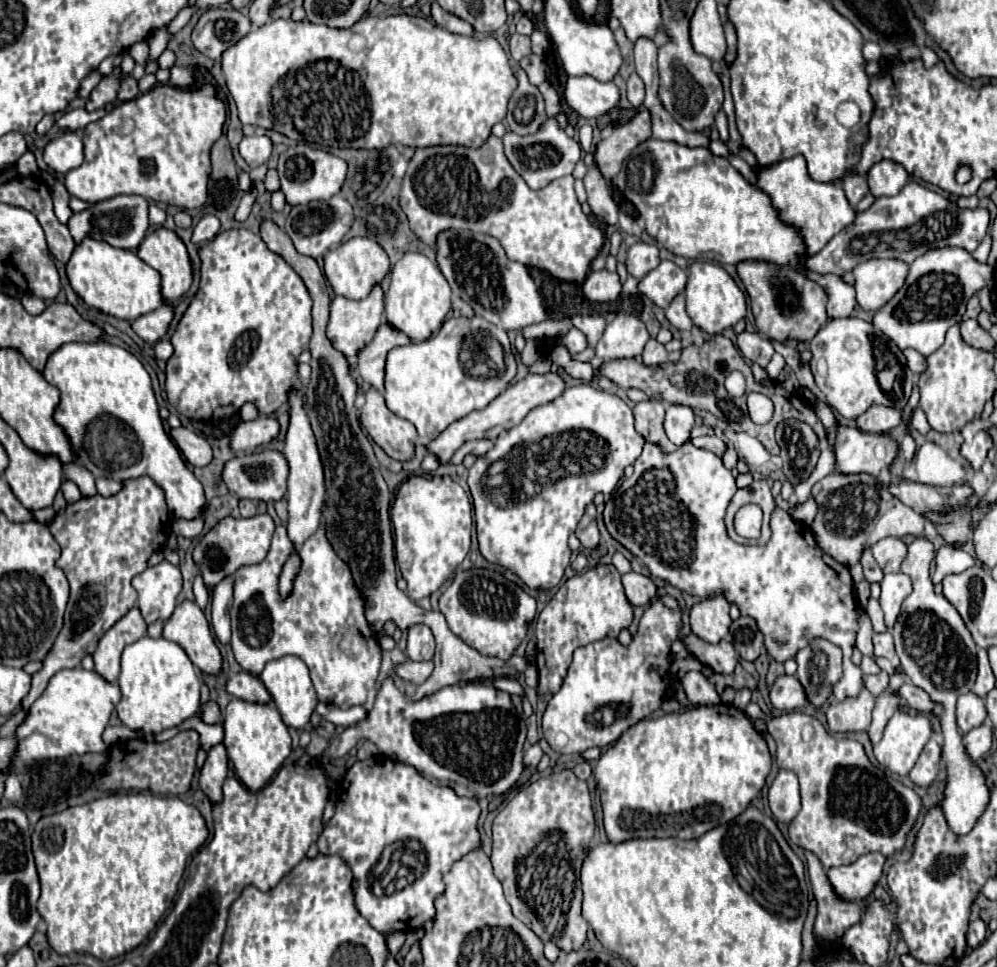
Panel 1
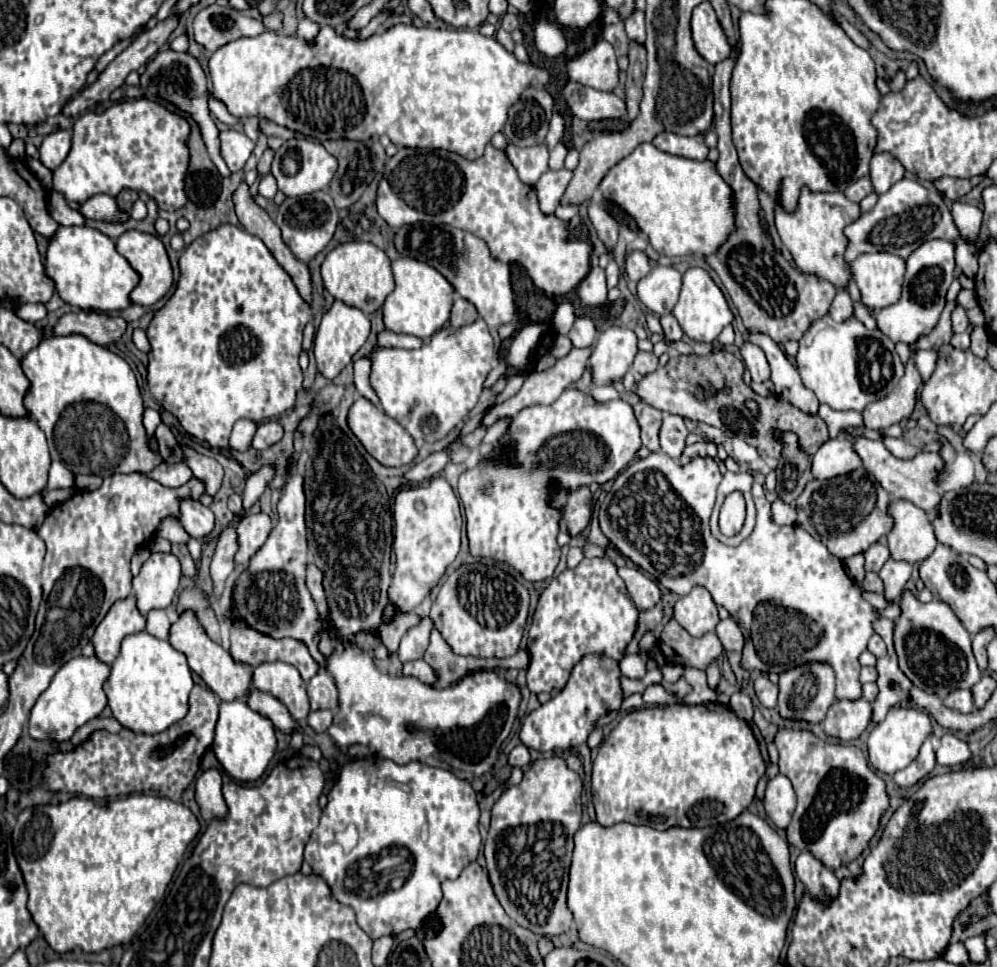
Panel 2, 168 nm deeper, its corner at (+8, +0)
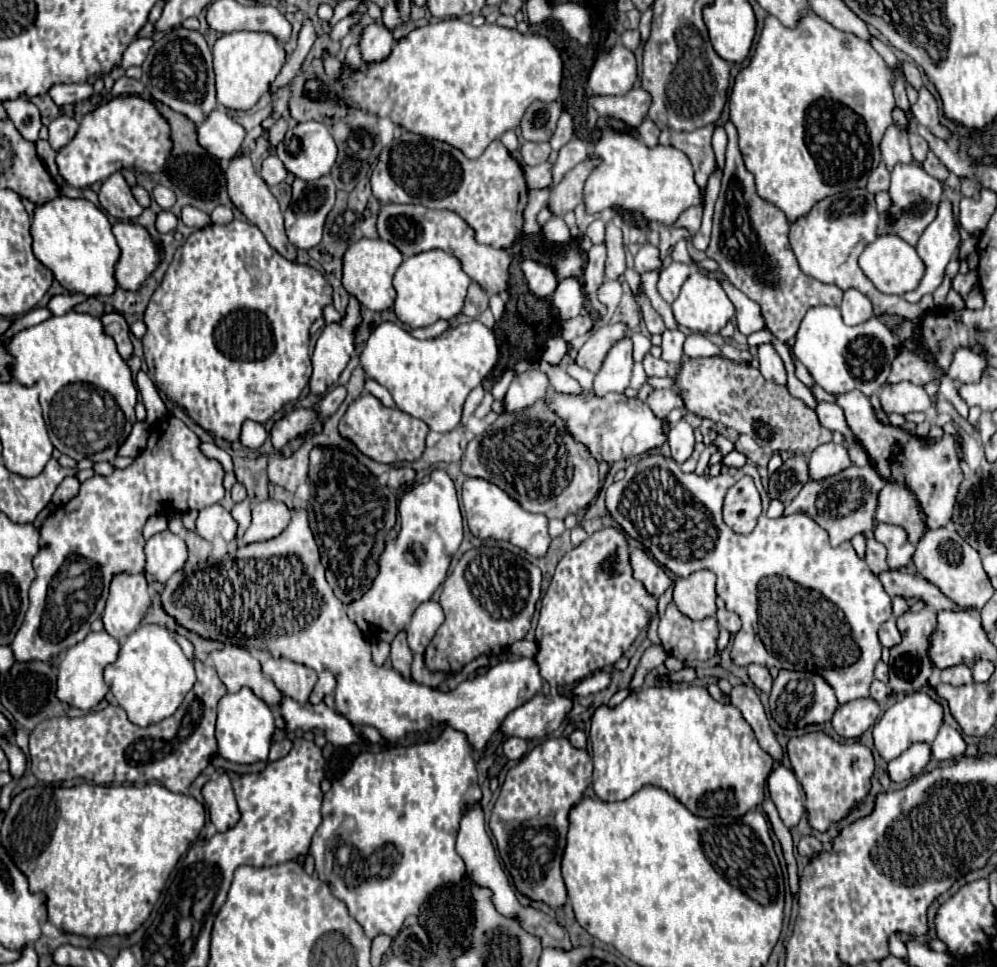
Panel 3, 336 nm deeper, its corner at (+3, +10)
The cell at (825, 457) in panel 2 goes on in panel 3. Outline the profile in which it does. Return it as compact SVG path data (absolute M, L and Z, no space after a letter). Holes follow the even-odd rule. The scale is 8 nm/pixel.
M826 442L818 446L810 456L810 474L812 478L828 478L852 464L848 448L844 444Z

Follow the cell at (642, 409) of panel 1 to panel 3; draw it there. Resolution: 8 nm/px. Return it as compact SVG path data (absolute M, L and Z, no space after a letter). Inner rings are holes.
M664 388L664 390L652 390L646 404L650 406L650 410L654 412L654 416L664 418L668 416L674 408L682 406L678 400L678 392L674 388Z

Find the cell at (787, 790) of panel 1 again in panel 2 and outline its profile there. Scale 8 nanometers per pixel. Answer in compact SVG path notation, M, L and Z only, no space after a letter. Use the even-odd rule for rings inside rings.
M777 774L775 778L769 780L763 804L765 804L767 816L775 822L777 828L789 826L795 810L795 792L791 782L783 774Z

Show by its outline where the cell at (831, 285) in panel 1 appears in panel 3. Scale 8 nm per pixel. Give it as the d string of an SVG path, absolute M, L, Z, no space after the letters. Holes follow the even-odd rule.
M854 288L844 292L844 300L842 300L840 312L842 312L842 318L844 318L844 322L848 326L862 324L862 322L866 322L866 320L870 320L874 316L870 300L862 292L858 292Z

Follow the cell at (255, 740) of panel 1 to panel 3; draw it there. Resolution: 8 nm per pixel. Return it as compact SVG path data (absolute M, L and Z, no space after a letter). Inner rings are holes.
M242 688L236 693L227 693L218 703L216 720L218 754L230 762L254 764L266 760L274 730L276 724L270 706L248 688Z

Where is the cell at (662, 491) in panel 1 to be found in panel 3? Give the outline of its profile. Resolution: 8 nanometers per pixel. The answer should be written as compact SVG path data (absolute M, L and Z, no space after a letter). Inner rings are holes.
M646 454L626 468L626 476L614 482L606 490L606 508L610 516L622 526L622 530L638 540L652 556L666 566L672 574L686 578L698 570L710 570L717 577L716 593L742 618L742 628L732 644L732 660L738 666L748 666L752 662L766 668L786 668L786 670L806 670L820 672L838 696L838 702L850 702L868 696L870 684L874 680L874 666L880 660L882 644L878 640L878 628L892 616L890 596L884 592L878 576L860 560L850 542L832 548L828 544L828 534L806 514L790 514L780 518L768 518L768 492L762 486L758 468L746 463L734 475L720 472L718 476L704 476L696 472L682 472L680 466L664 454ZM745 475L753 478L761 496L762 516L758 526L748 536L734 534L720 516L720 502L726 490ZM762 580L762 640L756 632L756 588ZM850 652L858 652L854 662L848 662Z

